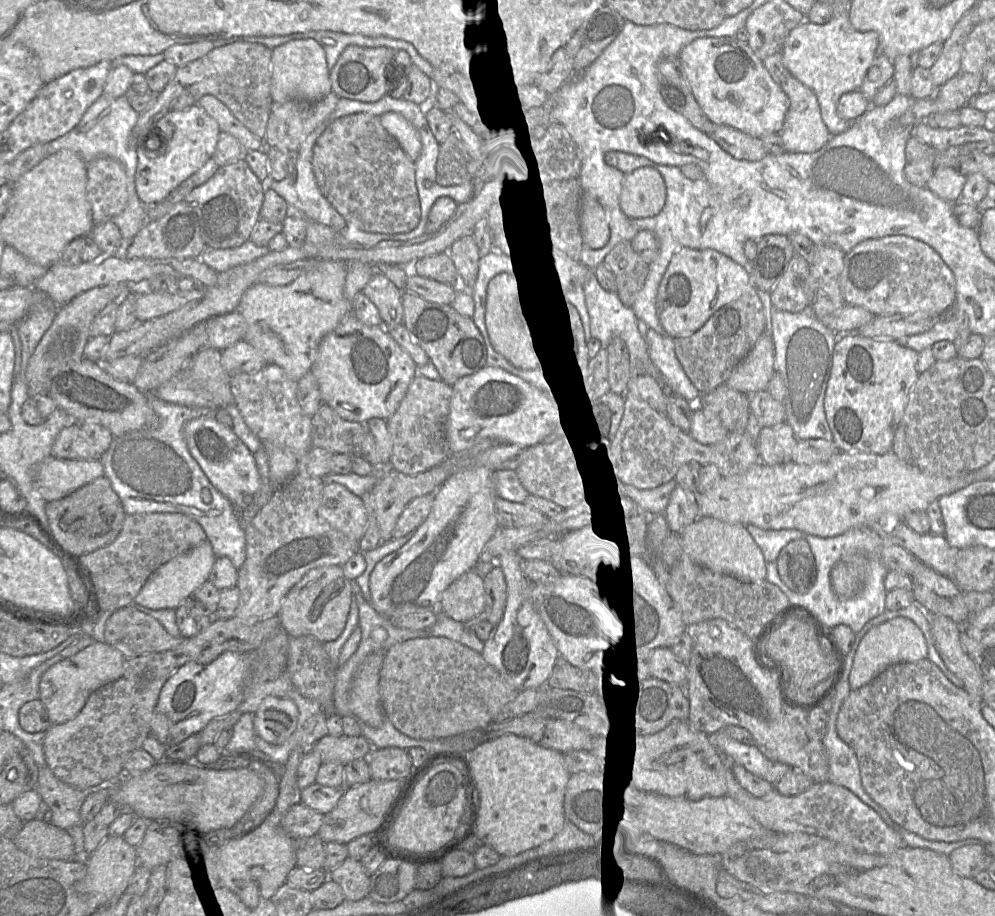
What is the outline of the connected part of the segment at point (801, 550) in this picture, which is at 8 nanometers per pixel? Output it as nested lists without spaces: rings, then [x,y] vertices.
[[[805,539],[789,542],[780,551],[776,563],[781,580],[792,591],[805,594],[815,584],[815,558]]]

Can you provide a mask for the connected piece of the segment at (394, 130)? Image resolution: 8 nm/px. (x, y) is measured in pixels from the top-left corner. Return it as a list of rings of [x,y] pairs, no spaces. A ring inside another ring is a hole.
[[[389,112],[379,117],[382,126],[398,142],[407,156],[415,162],[421,153],[422,144],[414,126],[399,113]]]

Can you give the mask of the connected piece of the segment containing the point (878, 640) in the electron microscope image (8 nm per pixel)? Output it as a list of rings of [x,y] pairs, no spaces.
[[[897,617],[873,627],[862,639],[856,652],[849,682],[856,690],[882,673],[887,667],[899,662],[914,662],[928,656],[928,647],[920,628],[910,619]]]

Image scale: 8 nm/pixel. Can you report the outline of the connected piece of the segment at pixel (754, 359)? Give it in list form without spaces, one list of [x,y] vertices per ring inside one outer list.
[[[764,332],[725,384],[738,392],[754,394],[767,389],[775,372],[774,342],[770,333]]]

